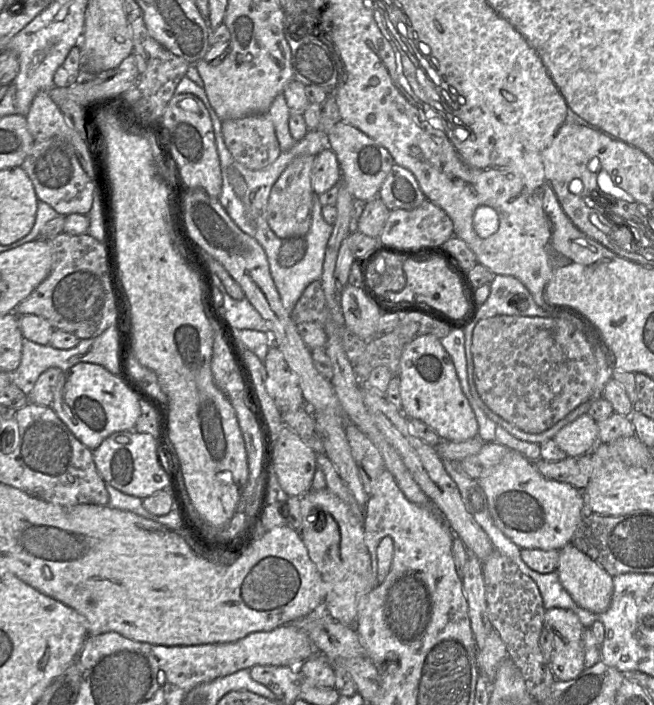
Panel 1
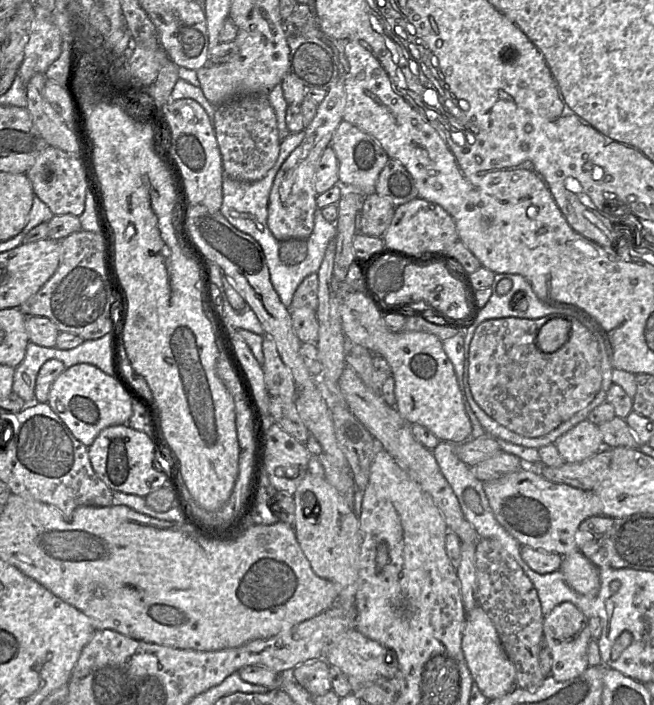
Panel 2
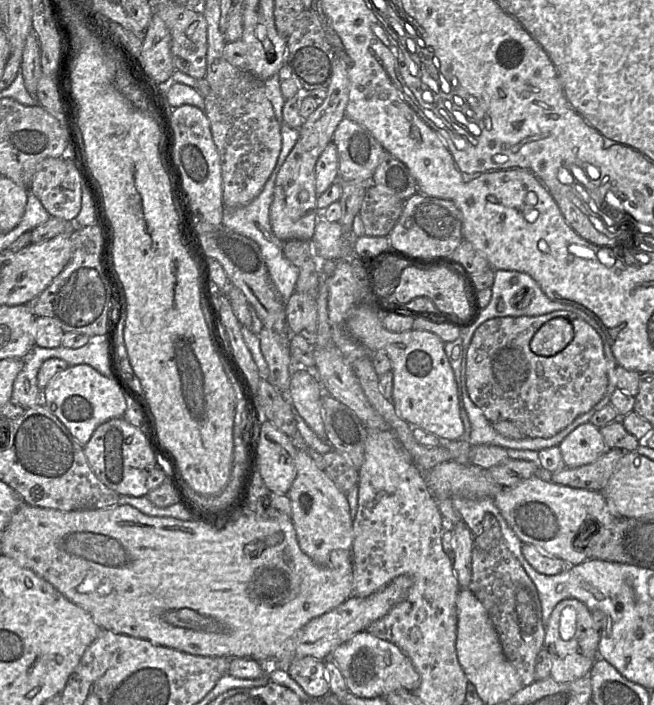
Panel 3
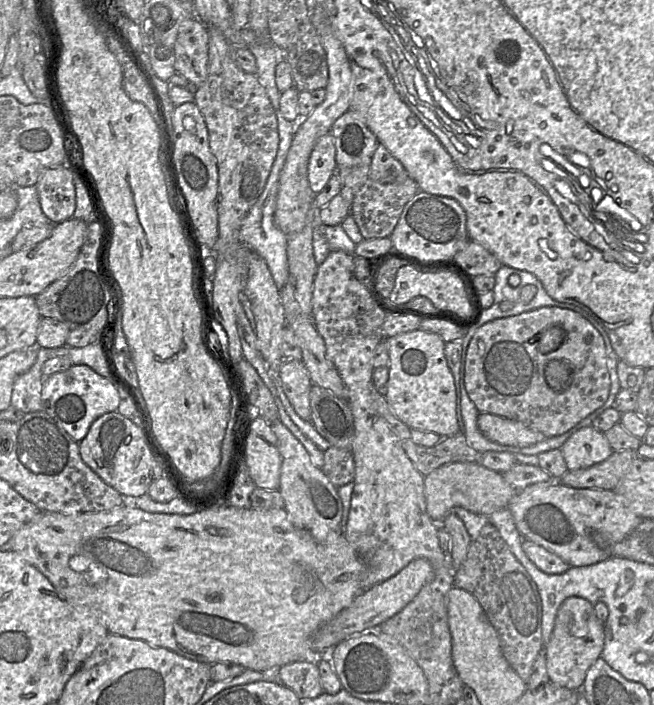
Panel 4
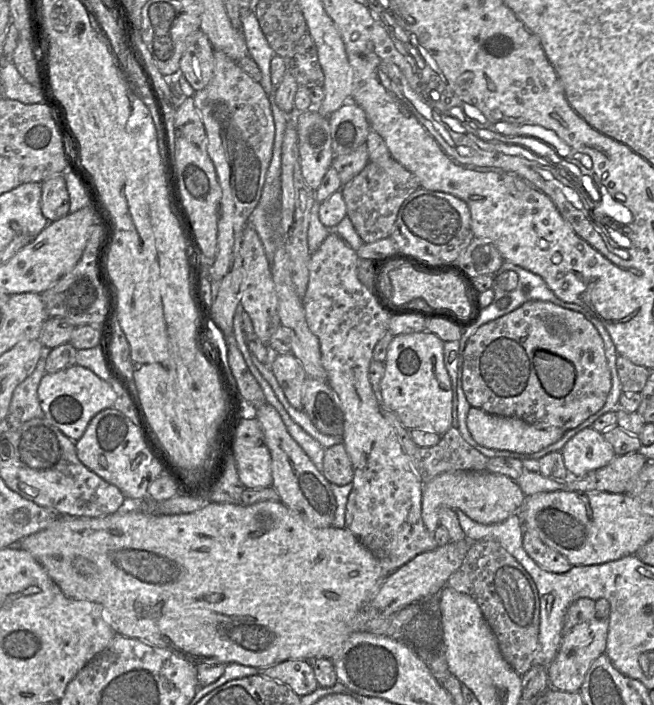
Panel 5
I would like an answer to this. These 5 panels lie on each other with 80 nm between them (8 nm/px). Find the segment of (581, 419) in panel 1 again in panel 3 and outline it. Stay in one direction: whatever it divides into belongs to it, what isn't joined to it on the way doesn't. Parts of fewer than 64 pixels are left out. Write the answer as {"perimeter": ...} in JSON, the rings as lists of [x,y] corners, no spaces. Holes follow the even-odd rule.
{"perimeter":[[[590,421],[579,425],[558,447],[568,468],[590,464],[608,449],[600,428]]]}

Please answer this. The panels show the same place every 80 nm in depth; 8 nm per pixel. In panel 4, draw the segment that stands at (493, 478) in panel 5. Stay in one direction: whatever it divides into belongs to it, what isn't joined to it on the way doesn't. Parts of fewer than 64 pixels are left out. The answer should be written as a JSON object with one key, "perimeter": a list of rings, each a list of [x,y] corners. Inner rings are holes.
{"perimeter":[[[460,462],[448,463],[435,469],[425,476],[424,487],[427,513],[440,525],[455,507],[483,515],[507,508],[517,492],[505,481],[502,473],[487,469],[478,463]]]}

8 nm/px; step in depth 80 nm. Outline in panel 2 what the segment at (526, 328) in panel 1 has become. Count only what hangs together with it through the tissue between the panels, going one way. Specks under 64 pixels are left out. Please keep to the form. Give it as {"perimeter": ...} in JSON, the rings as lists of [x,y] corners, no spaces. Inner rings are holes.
{"perimeter":[[[559,311],[549,314],[538,319],[527,319],[517,317],[490,319],[482,322],[475,330],[474,336],[470,344],[469,351],[469,386],[472,396],[476,403],[497,423],[507,427],[513,432],[516,432],[524,437],[540,437],[548,434],[557,428],[563,422],[569,420],[577,412],[585,408],[592,402],[599,392],[602,384],[601,359],[599,353],[599,342],[597,337],[575,316],[570,312]],[[553,318],[564,318],[571,324],[571,334],[567,342],[557,351],[553,353],[544,353],[536,345],[537,334],[543,324]]]}

